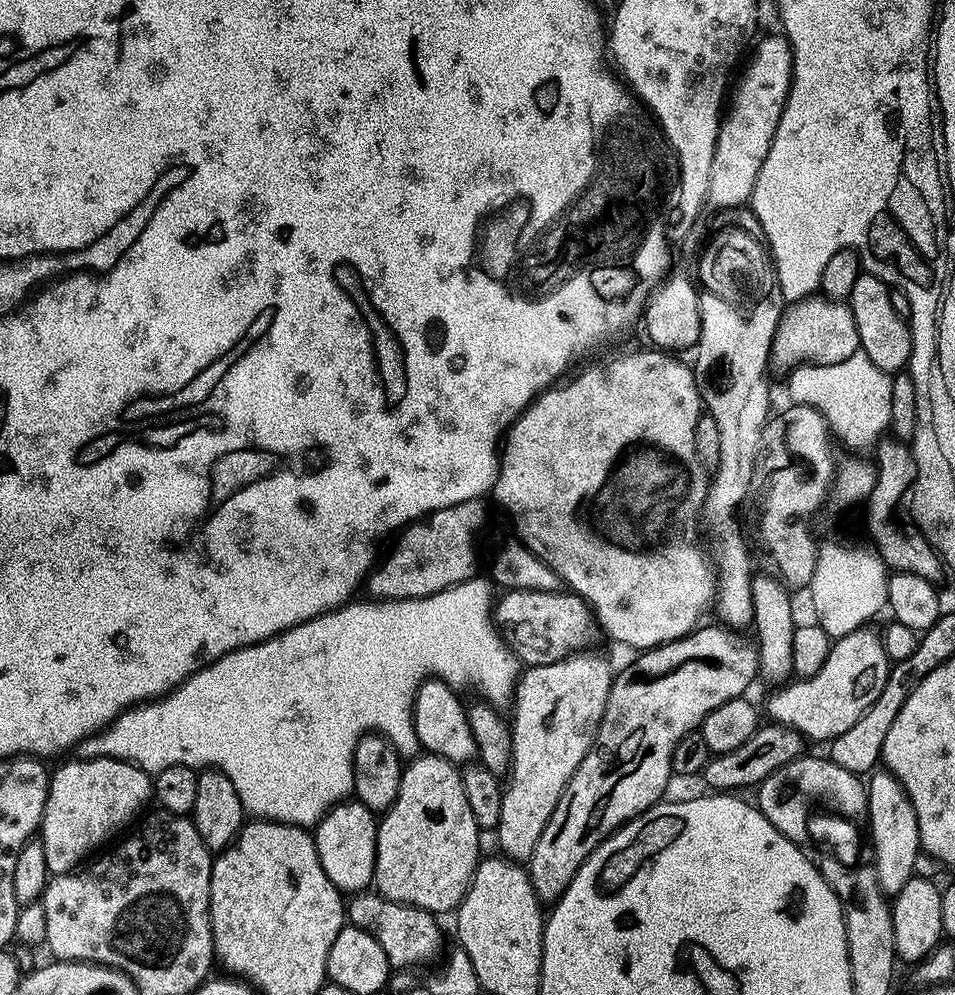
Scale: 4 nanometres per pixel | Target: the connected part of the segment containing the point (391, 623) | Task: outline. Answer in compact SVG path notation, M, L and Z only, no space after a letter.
M480 574L474 575L466 582L458 582L446 590L438 590L438 594L430 594L422 598L357 599L355 602L335 608L333 612L324 612L321 616L314 617L313 620L302 622L285 632L279 632L268 640L251 644L245 648L236 648L233 652L220 656L206 667L199 668L194 674L190 674L177 688L173 688L166 695L137 704L135 708L128 708L93 736L85 736L78 745L79 755L85 760L93 760L99 756L125 760L149 774L166 770L166 766L178 766L179 764L197 770L217 768L222 774L226 774L226 778L230 778L230 783L234 785L238 798L242 798L242 806L249 817L258 820L276 820L279 824L296 824L299 828L311 829L332 807L340 801L348 800L353 795L352 759L354 758L354 746L358 746L362 736L367 736L369 732L379 732L392 743L401 757L411 758L417 755L420 743L414 734L412 702L416 697L417 687L424 681L435 678L444 684L451 685L456 690L464 687L477 688L484 695L481 697L493 706L501 706L500 704L504 703L507 705L513 699L522 665L500 636L500 630L494 619L494 595L492 596L494 585L491 579L484 577L483 580L482 577L483 575Z

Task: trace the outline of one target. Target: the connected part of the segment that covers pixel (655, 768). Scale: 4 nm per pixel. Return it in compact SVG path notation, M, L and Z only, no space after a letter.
M724 626L704 627L697 627L679 640L641 651L637 655L640 657L629 668L615 673L592 748L562 790L546 828L538 838L538 846L534 846L534 854L526 861L528 877L532 879L536 896L541 902L559 900L584 860L605 838L626 821L661 803L663 796L660 795L667 790L668 779L674 776L674 746L678 746L686 734L697 731L710 710L722 706L722 702L741 699L747 693L744 691L751 686L752 679L757 679L756 646L751 639L743 640L739 631Z

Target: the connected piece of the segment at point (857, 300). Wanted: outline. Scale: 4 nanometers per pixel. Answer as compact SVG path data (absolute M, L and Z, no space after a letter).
M861 271L858 282L850 290L846 303L854 314L854 326L858 326L860 350L869 356L871 362L889 374L897 374L909 367L912 358L912 329L909 321L894 310L889 285L876 276Z

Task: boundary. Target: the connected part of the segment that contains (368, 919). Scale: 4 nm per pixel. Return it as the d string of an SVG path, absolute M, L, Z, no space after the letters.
M375 890L357 892L347 901L346 920L351 927L366 930L366 934L382 946L393 969L427 965L435 961L440 952L440 924L433 913L425 908L387 900Z

